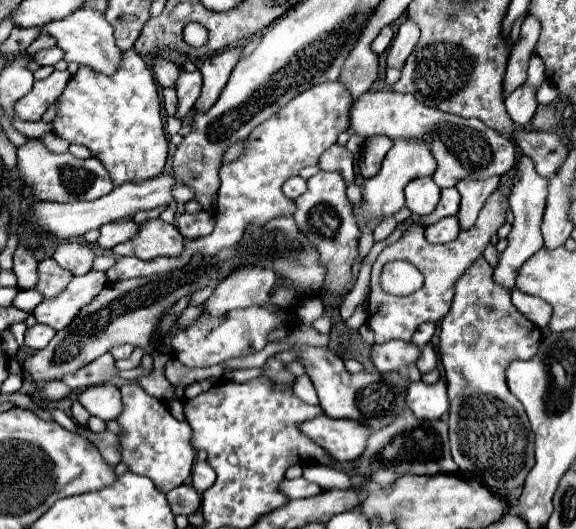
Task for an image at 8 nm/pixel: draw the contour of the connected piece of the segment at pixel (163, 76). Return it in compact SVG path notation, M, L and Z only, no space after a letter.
M154 56L152 60L152 72L156 74L156 80L160 82L160 86L168 88L168 86L174 86L176 84L176 78L178 78L178 68L174 62L162 58L162 56Z

